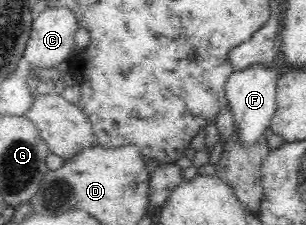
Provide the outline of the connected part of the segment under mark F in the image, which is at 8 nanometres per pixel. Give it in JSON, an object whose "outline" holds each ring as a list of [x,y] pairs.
{"outline":[[[279,61],[270,68],[253,63],[248,70],[233,71],[226,81],[223,88],[226,103],[232,113],[235,132],[240,135],[243,146],[252,146],[269,133],[276,112],[276,80],[281,68]]]}

